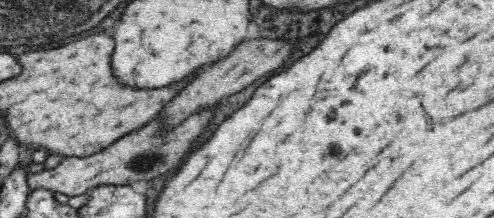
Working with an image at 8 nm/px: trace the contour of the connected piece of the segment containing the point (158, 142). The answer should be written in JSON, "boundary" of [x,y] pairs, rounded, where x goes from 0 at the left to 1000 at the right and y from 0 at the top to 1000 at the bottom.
{"boundary":[[[435,491],[411,500],[377,541],[336,619],[322,601],[322,555],[314,541],[279,596],[253,615],[209,688],[184,706],[184,716],[128,725],[121,752],[107,775],[57,794],[51,812],[55,812],[59,890],[75,867],[91,867],[103,881],[121,881],[144,908],[172,890],[196,853],[261,853],[269,835],[277,835],[277,826],[304,835],[310,817],[318,817],[318,807],[326,807],[334,789],[358,780],[366,761],[366,743],[374,734],[374,716],[383,706],[383,688],[391,679],[391,651],[423,578],[423,560],[431,541],[431,514],[435,514]]]}

